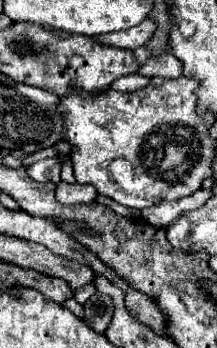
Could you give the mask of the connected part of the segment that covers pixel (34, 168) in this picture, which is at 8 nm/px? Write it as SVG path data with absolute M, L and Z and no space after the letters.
M44 158L38 160L28 168L28 176L36 182L60 182L60 160L58 158Z

